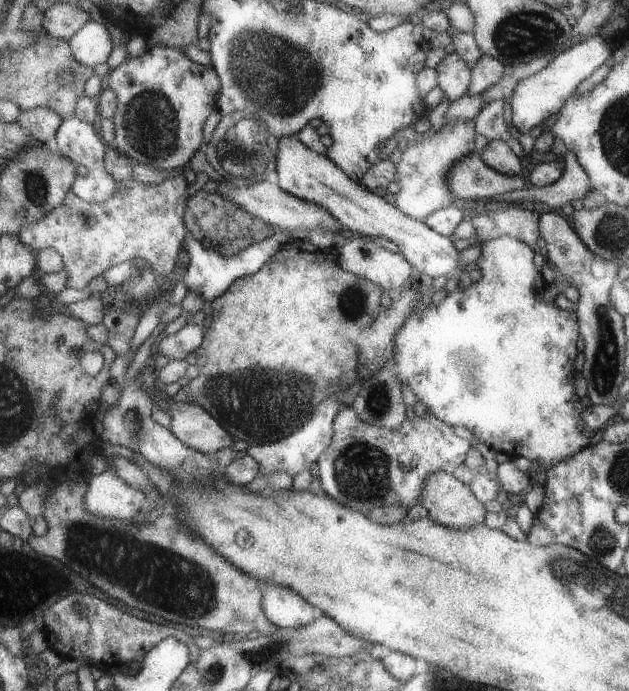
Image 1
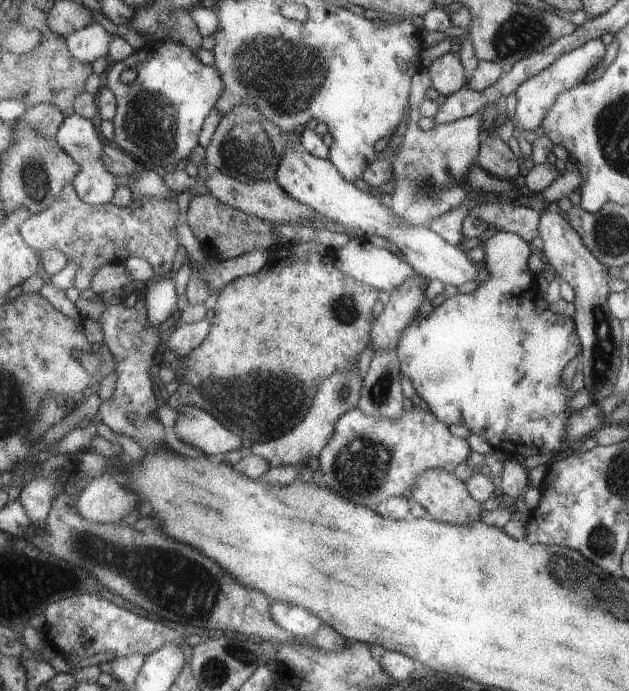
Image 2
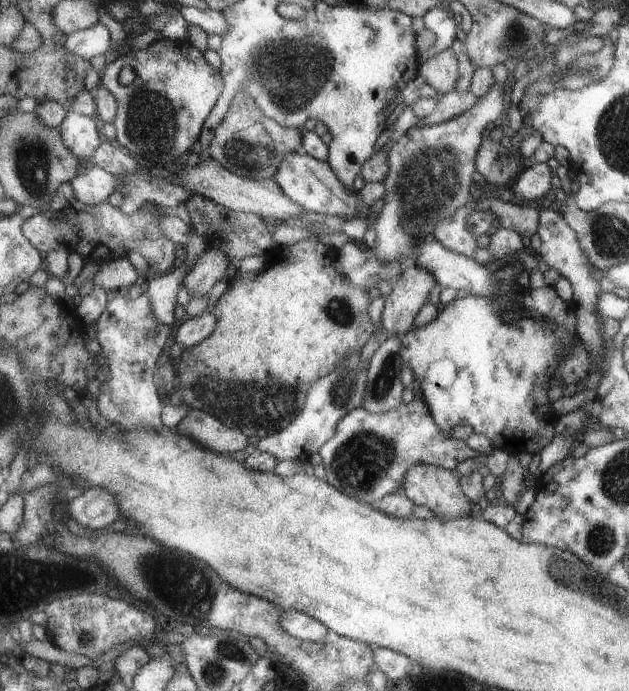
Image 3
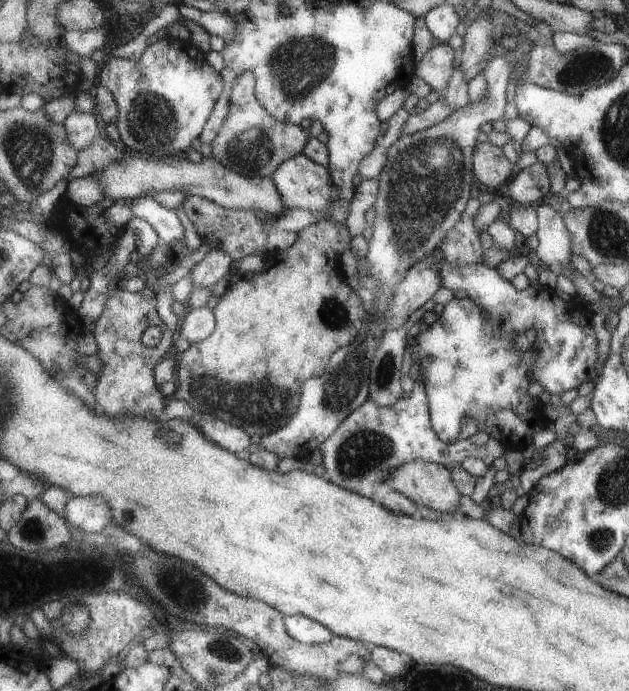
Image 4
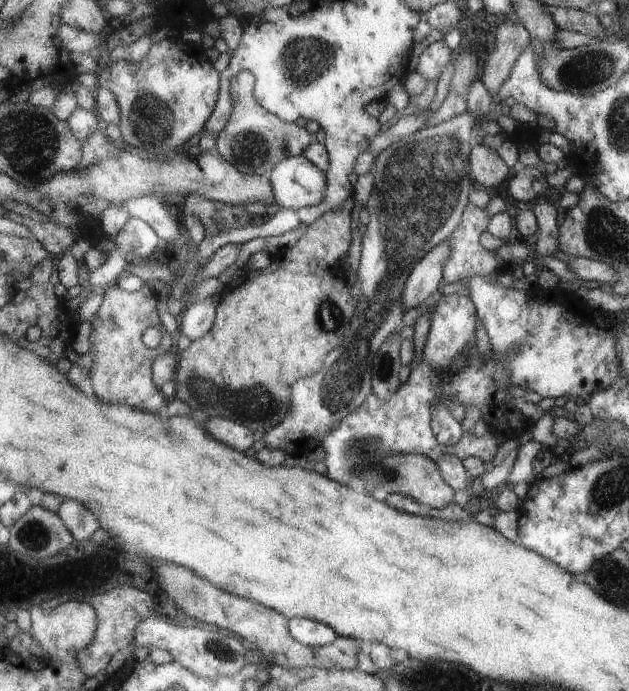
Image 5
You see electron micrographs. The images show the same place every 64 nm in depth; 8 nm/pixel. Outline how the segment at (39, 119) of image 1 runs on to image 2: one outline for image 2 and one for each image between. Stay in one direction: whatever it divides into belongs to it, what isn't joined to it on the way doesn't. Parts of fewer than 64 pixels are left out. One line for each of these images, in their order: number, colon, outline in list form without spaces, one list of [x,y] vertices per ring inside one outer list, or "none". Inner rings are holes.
2: [[[41,104],[41,106],[29,108],[23,116],[23,122],[29,124],[29,128],[37,130],[37,134],[49,140],[53,140],[59,134],[65,120],[67,116],[63,114],[63,110],[59,110],[53,104]]]

